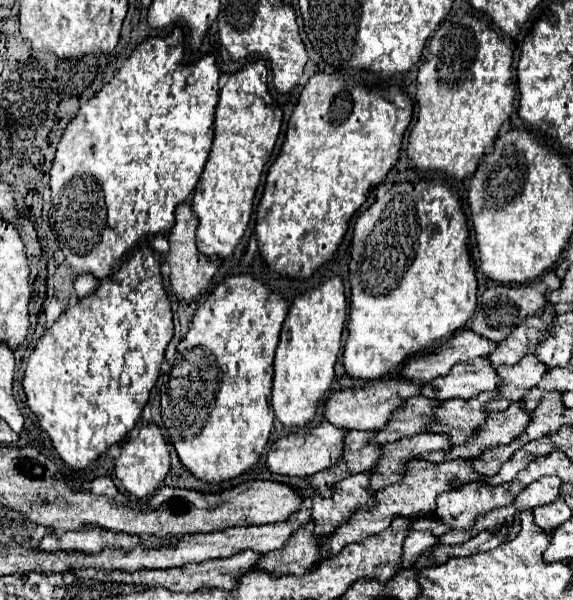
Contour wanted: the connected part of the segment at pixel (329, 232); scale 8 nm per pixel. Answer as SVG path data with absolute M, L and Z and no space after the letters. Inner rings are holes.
M315 74L305 84L277 160L269 166L261 202L257 206L255 238L265 264L285 278L309 278L331 260L347 234L351 216L367 200L367 192L379 184L397 164L403 134L413 116L411 98L397 90L371 90L361 82Z

